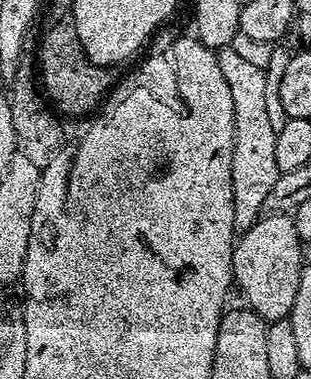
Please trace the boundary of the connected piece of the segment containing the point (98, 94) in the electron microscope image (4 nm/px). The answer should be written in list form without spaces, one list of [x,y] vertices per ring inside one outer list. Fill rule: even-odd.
[[[74,22],[53,23],[46,29],[48,31],[44,33],[43,40],[39,43],[39,63],[37,62],[37,71],[41,76],[41,87],[46,98],[64,116],[87,115],[91,110],[94,112],[112,94],[117,83],[116,68],[102,67],[89,61],[81,45],[81,37],[77,37]]]

